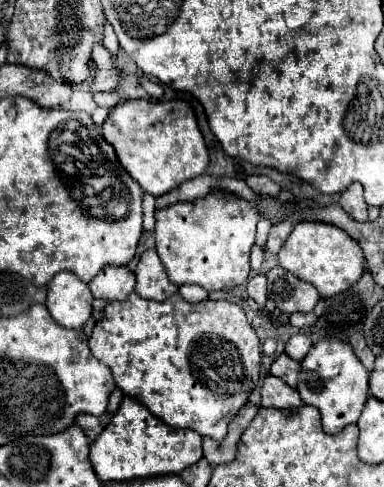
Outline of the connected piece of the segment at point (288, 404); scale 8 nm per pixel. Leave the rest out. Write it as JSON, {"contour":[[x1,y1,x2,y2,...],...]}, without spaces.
{"contour":[[267,376,261,388,261,406,291,410,303,406,303,400,299,398,299,392,295,388,287,386,283,380,275,376]]}

